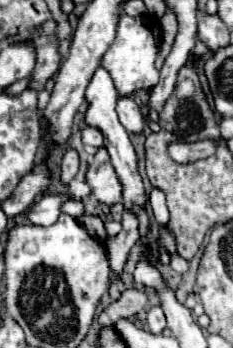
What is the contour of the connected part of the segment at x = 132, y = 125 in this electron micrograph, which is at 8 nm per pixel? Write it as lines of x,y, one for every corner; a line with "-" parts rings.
121,96
117,102
117,114
119,114
119,122
125,126
127,132
131,134
141,134
145,120
141,116
141,110
137,106
137,102
129,96

